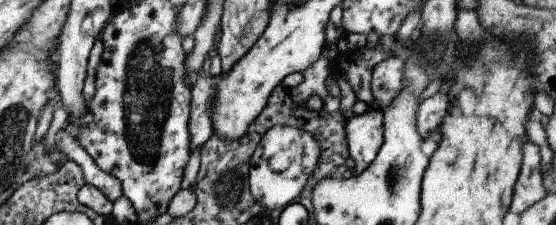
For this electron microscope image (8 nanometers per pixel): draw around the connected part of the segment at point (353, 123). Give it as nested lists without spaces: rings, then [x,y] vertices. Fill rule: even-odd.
[[[371,106],[345,119],[344,137],[348,156],[354,161],[354,175],[358,175],[368,167],[383,142],[382,112]]]

